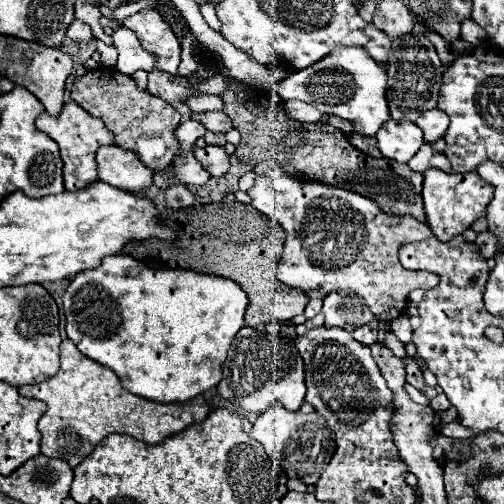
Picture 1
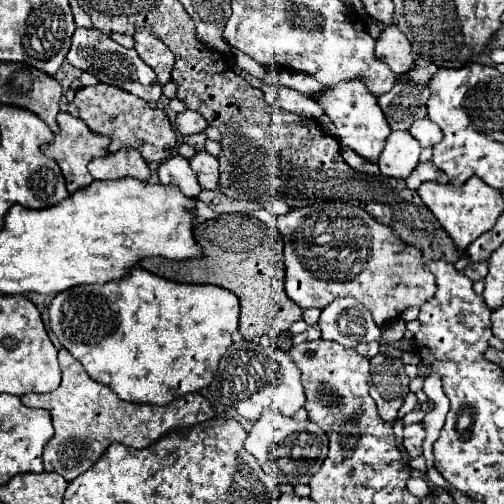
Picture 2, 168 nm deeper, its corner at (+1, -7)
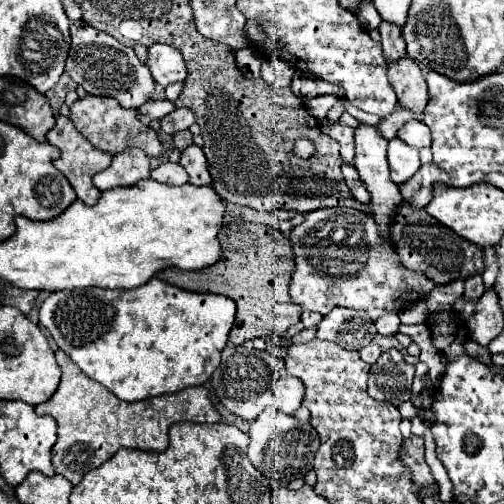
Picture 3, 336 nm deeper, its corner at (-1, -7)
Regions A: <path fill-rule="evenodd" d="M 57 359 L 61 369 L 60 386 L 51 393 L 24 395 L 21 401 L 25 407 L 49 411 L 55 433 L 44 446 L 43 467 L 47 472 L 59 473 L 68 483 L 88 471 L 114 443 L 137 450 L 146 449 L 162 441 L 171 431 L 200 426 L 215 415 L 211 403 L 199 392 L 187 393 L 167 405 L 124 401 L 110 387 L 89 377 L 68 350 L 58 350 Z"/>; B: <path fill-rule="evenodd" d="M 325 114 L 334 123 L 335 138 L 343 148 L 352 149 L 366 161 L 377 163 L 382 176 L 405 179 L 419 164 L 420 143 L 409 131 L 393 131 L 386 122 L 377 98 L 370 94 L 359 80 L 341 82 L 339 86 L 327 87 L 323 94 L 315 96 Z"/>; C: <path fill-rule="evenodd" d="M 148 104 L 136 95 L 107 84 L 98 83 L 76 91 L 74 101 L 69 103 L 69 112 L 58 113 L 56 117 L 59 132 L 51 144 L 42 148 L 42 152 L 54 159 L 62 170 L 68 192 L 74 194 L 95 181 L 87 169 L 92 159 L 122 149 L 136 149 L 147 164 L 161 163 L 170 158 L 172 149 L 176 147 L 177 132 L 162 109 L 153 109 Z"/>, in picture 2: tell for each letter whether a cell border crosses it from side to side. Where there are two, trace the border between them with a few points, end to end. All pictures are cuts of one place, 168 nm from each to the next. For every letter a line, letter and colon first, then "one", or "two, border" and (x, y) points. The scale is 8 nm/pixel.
A: one
B: two, border (391, 130), (385, 138), (385, 143), (377, 162)
C: two, border (69, 111), (92, 131), (102, 134), (109, 139), (107, 146), (109, 153)

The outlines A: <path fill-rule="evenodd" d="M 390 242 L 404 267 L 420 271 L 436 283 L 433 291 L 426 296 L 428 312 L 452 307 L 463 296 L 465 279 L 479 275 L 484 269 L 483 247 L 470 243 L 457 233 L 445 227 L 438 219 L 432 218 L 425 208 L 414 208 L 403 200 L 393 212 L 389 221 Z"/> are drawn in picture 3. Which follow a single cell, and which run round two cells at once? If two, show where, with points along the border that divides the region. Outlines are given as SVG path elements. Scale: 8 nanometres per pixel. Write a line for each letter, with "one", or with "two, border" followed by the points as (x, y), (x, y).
A: two, border (464, 280), (454, 278), (448, 282), (437, 284)

